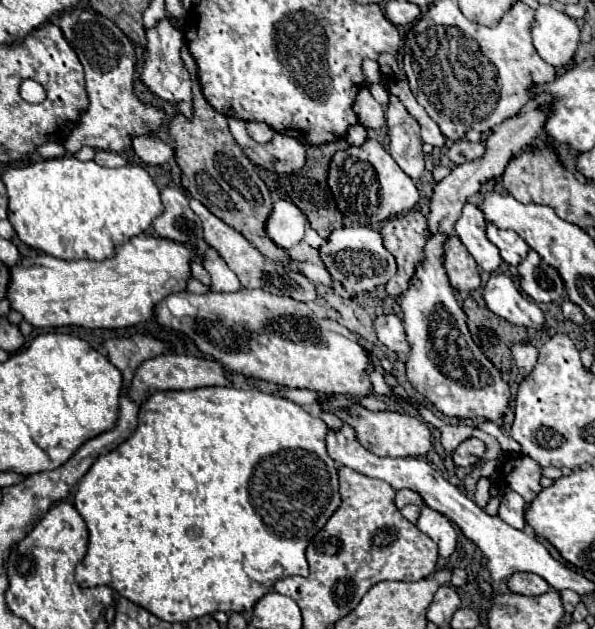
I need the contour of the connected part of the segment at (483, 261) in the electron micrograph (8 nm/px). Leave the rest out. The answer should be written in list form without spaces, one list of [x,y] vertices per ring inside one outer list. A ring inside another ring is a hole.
[[[465,204],[459,220],[455,222],[455,232],[459,234],[465,248],[471,252],[475,262],[485,272],[491,274],[491,272],[495,272],[499,268],[499,264],[503,260],[501,260],[501,256],[497,252],[497,246],[487,240],[485,226],[487,226],[487,222],[485,222],[481,210],[475,204]]]

